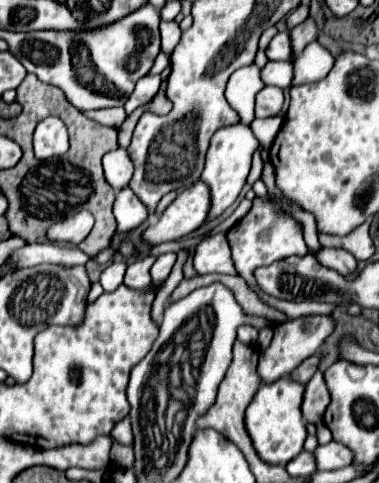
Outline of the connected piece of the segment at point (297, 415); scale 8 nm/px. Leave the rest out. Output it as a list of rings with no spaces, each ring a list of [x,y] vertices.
[[[284,376],[272,384],[262,384],[246,410],[246,430],[258,456],[268,464],[288,464],[302,452],[306,440],[306,424],[302,418],[304,384],[296,384],[292,376]]]

